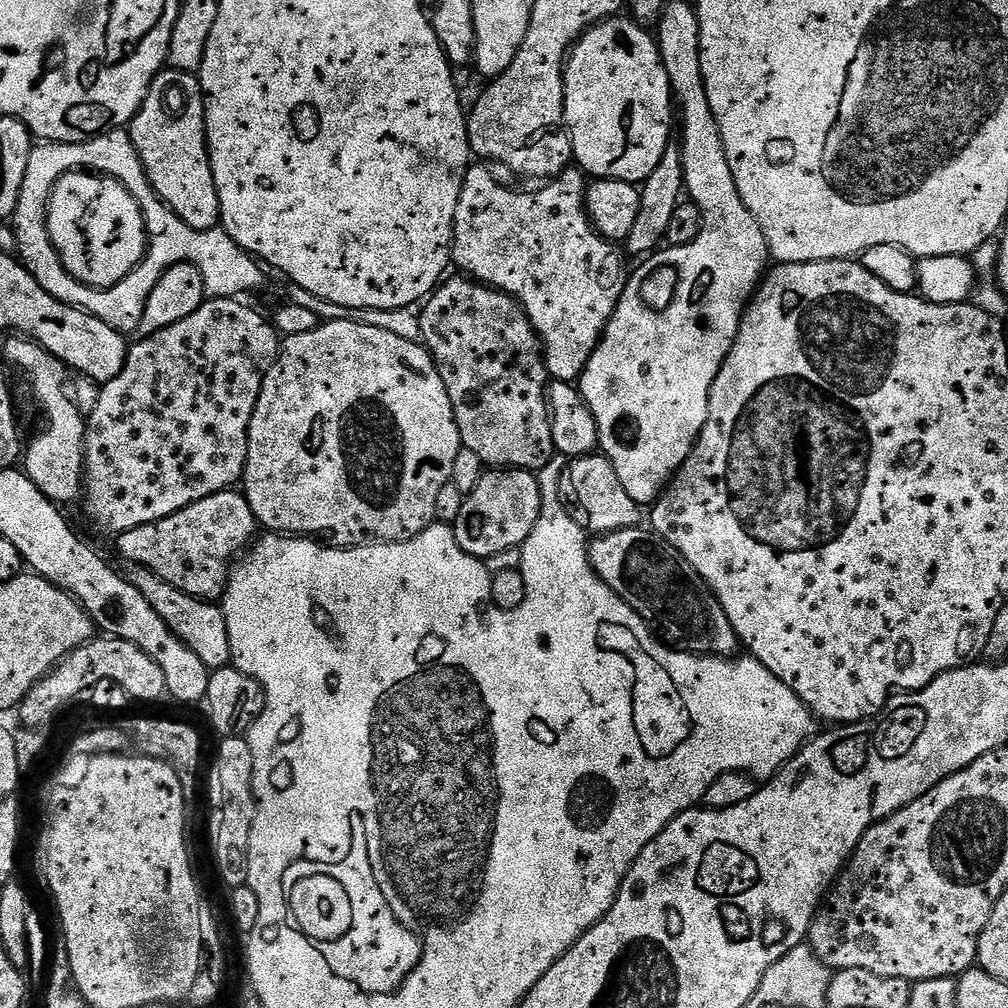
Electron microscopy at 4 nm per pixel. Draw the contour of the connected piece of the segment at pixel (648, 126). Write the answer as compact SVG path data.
M613 18L603 20L589 28L572 46L564 65L564 126L572 140L572 154L575 163L589 177L597 180L621 180L627 184L639 185L650 174L654 174L654 166L662 162L662 154L666 154L666 146L674 136L674 101L672 98L672 83L666 74L666 66L660 57L660 45L653 33L647 27L641 26L635 19Z

